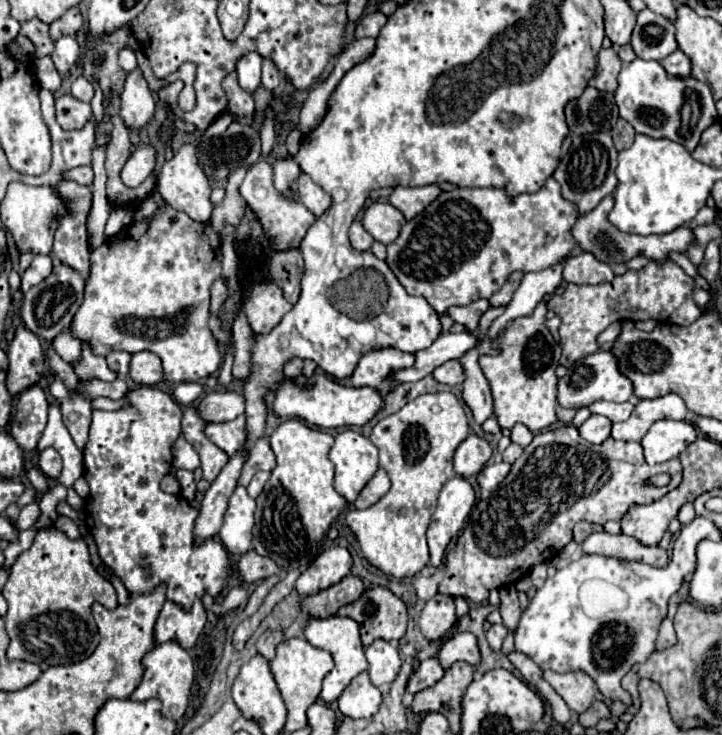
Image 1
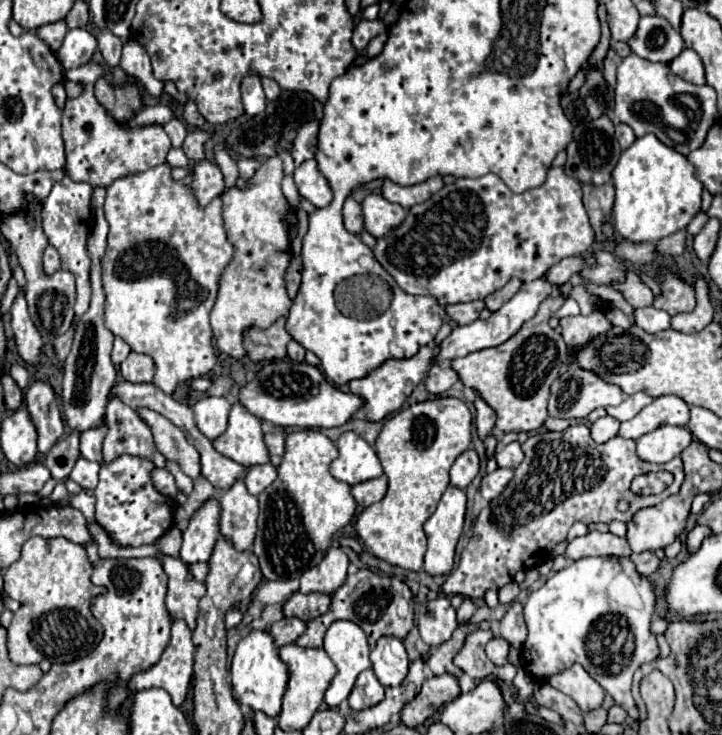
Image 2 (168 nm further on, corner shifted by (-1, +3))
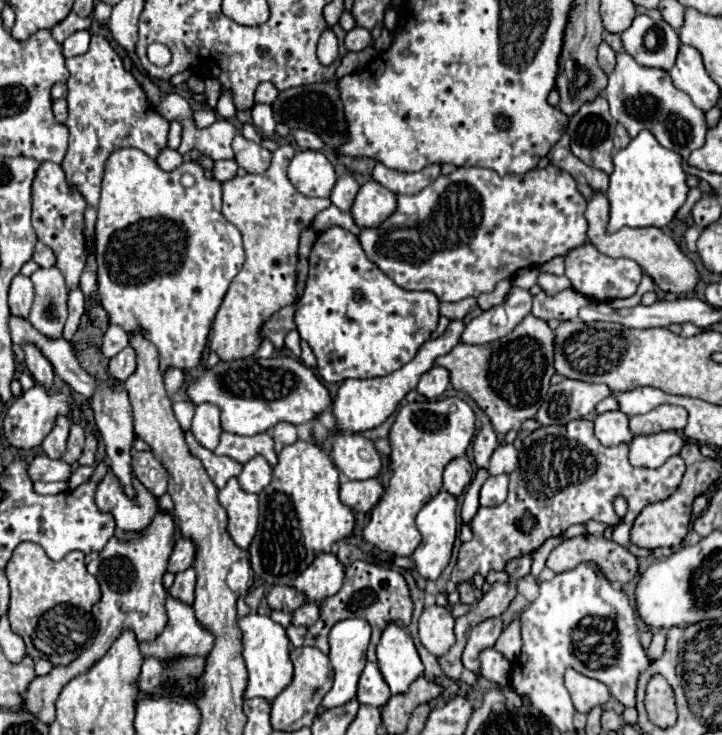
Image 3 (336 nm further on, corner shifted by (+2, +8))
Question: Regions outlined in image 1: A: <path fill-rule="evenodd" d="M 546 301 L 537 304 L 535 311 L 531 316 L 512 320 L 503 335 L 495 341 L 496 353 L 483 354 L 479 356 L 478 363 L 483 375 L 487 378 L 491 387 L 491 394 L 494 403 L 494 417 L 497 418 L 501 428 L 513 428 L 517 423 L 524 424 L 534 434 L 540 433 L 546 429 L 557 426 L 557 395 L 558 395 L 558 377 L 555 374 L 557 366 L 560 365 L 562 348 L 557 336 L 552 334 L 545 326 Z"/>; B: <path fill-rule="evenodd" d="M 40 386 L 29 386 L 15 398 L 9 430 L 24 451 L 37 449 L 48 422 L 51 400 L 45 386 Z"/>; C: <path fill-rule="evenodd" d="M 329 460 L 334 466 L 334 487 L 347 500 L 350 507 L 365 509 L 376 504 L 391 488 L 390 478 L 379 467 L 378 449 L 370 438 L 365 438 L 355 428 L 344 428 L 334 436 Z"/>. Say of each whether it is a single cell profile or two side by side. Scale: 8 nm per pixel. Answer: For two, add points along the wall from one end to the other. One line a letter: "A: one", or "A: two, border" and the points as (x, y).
A: one
B: one
C: two, border (379, 467), (360, 490), (351, 506)

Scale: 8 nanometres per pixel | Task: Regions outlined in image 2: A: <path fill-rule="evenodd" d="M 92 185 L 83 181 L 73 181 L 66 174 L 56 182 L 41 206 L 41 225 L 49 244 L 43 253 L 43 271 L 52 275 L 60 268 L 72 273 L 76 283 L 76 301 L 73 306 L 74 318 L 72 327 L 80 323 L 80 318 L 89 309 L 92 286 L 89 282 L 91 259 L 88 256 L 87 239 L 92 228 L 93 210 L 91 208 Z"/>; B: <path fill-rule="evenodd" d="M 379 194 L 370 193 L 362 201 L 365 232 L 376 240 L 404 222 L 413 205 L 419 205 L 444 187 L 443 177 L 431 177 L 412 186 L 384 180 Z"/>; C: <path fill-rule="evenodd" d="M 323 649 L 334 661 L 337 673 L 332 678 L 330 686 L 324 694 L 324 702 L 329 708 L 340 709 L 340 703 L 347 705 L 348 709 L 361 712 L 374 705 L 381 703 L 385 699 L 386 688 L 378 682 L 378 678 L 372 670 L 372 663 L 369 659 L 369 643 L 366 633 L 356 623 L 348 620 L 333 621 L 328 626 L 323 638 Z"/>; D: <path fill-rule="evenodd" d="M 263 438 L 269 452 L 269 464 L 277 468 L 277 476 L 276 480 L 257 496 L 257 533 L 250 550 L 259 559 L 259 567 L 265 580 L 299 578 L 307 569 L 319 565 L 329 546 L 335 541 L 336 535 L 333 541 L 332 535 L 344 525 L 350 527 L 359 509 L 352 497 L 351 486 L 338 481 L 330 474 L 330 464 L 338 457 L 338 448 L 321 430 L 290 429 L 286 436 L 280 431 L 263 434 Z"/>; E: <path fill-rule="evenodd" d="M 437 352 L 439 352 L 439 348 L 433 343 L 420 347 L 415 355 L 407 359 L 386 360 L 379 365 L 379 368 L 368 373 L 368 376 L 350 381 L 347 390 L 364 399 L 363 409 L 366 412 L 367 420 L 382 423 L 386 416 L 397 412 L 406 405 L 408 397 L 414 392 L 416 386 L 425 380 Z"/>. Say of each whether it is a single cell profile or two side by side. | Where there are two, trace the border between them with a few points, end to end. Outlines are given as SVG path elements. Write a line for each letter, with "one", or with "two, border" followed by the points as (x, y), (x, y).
A: two, border (49, 244), (58, 253), (61, 267)
B: two, border (380, 192), (386, 199), (395, 201), (406, 212)
C: two, border (370, 668), (366, 668), (355, 679), (346, 703)
D: two, border (285, 436), (284, 450), (278, 467)
E: one

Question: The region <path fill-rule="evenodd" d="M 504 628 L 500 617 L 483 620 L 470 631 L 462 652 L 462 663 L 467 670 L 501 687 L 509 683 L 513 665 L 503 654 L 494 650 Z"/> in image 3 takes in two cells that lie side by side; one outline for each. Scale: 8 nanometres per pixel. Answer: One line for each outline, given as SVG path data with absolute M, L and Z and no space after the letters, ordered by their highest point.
M500 617L488 618L472 628L464 646L464 652L462 652L462 663L467 670L476 674L479 672L480 653L486 648L494 648L504 628L505 625Z
M486 648L479 655L480 670L477 673L482 679L489 680L501 687L509 683L511 677L512 663L494 650L494 648Z

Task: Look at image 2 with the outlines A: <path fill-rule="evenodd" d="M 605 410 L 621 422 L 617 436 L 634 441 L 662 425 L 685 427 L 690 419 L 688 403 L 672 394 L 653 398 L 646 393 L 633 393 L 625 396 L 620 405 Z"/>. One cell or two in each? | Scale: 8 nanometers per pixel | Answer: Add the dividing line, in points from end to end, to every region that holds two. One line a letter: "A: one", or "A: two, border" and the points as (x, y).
A: two, border (653, 399), (632, 418), (621, 422)

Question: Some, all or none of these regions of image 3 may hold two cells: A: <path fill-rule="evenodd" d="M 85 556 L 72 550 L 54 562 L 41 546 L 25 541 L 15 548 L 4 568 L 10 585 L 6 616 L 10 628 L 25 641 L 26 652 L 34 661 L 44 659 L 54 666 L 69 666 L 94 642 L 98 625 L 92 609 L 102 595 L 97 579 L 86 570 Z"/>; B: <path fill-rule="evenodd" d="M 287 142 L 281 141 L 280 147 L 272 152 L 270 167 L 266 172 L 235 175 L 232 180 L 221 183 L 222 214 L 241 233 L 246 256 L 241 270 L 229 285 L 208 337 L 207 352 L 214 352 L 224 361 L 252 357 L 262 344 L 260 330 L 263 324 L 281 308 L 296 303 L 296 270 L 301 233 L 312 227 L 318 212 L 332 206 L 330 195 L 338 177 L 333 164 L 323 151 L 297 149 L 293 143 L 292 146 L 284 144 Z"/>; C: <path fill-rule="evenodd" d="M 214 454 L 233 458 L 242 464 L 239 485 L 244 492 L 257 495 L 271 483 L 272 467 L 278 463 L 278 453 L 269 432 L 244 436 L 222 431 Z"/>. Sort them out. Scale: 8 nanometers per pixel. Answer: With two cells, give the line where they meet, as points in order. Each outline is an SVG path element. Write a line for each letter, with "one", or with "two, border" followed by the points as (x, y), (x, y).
A: one
B: two, border (297, 149), (289, 160), (287, 167), (288, 180), (304, 195), (329, 198)
C: two, border (242, 464), (254, 455), (259, 454), (271, 467)

